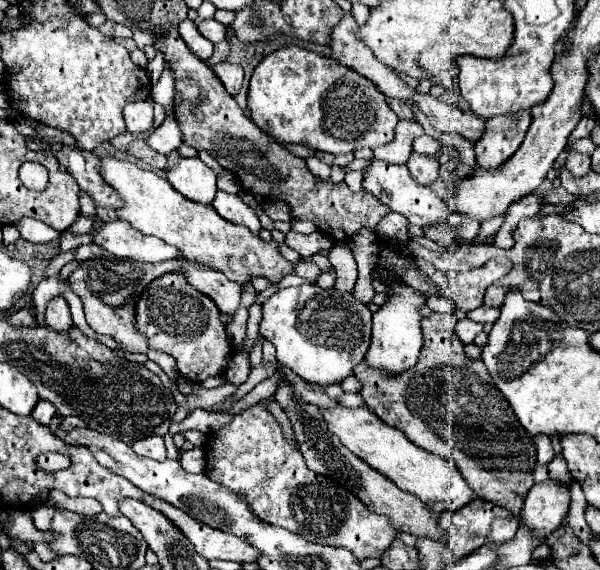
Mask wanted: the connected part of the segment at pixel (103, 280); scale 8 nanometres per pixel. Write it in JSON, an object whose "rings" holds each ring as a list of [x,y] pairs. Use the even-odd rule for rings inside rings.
{"rings":[[[103,252],[101,256],[85,260],[81,268],[69,276],[69,284],[83,300],[87,324],[97,334],[111,336],[123,352],[145,354],[149,346],[147,346],[147,338],[143,336],[143,332],[135,328],[135,304],[149,282],[153,282],[157,276],[165,272],[171,272],[171,270],[175,272],[177,268],[181,268],[179,260],[171,260],[163,264],[143,264],[135,260],[119,260],[117,256]]]}

